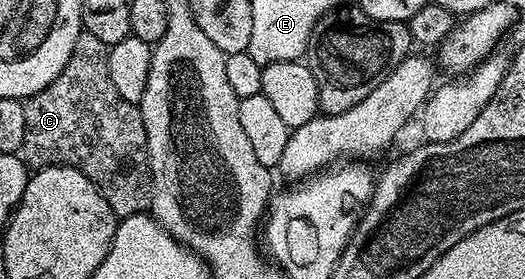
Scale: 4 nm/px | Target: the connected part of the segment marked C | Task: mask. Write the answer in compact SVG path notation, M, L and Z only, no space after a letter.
M81 31L74 43L74 51L70 51L70 59L66 67L62 67L58 79L54 79L50 87L24 101L26 135L22 156L33 170L65 165L82 171L82 175L86 175L86 179L98 187L117 218L123 219L145 212L151 206L152 168L148 165L146 127L142 123L139 108L133 102L122 99L122 95L114 91L114 83L110 83L108 50L109 46L104 45L102 39Z

